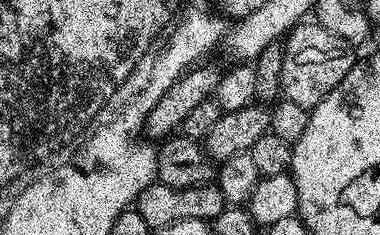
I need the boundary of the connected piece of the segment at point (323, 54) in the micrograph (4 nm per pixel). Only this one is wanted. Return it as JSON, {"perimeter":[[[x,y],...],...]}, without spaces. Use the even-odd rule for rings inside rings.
{"perimeter":[[[305,20],[289,31],[283,42],[283,72],[281,73],[281,94],[288,101],[306,108],[312,108],[331,92],[351,72],[355,64],[354,47],[347,40],[327,32],[327,28],[317,25],[316,21]]]}

